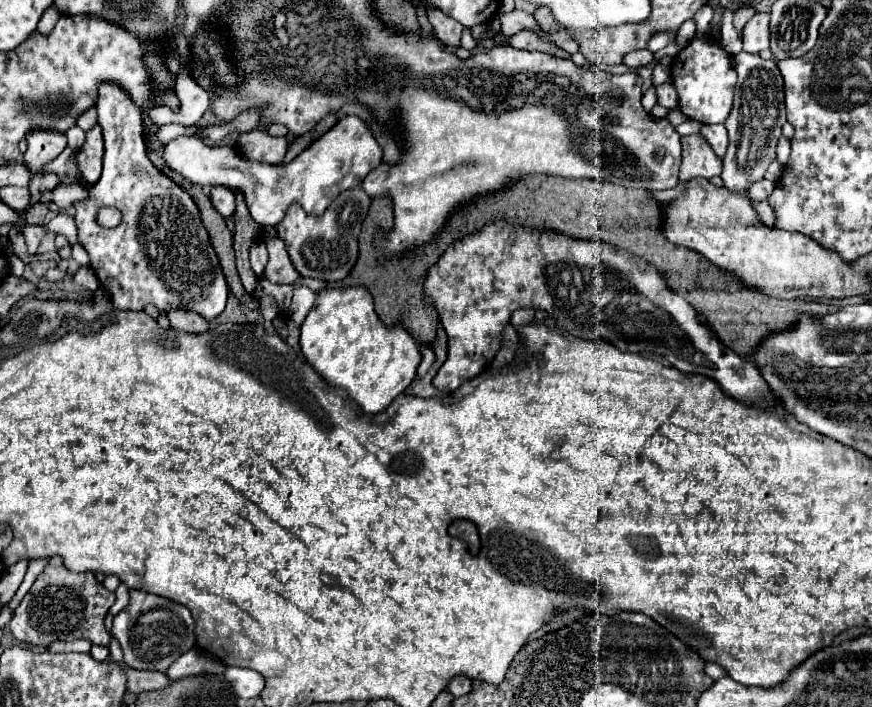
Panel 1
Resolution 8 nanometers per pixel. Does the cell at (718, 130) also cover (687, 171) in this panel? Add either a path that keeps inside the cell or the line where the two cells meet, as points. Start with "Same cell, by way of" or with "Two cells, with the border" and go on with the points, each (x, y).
Two cells, with the border (699, 134), (706, 138), (714, 153), (721, 158)

